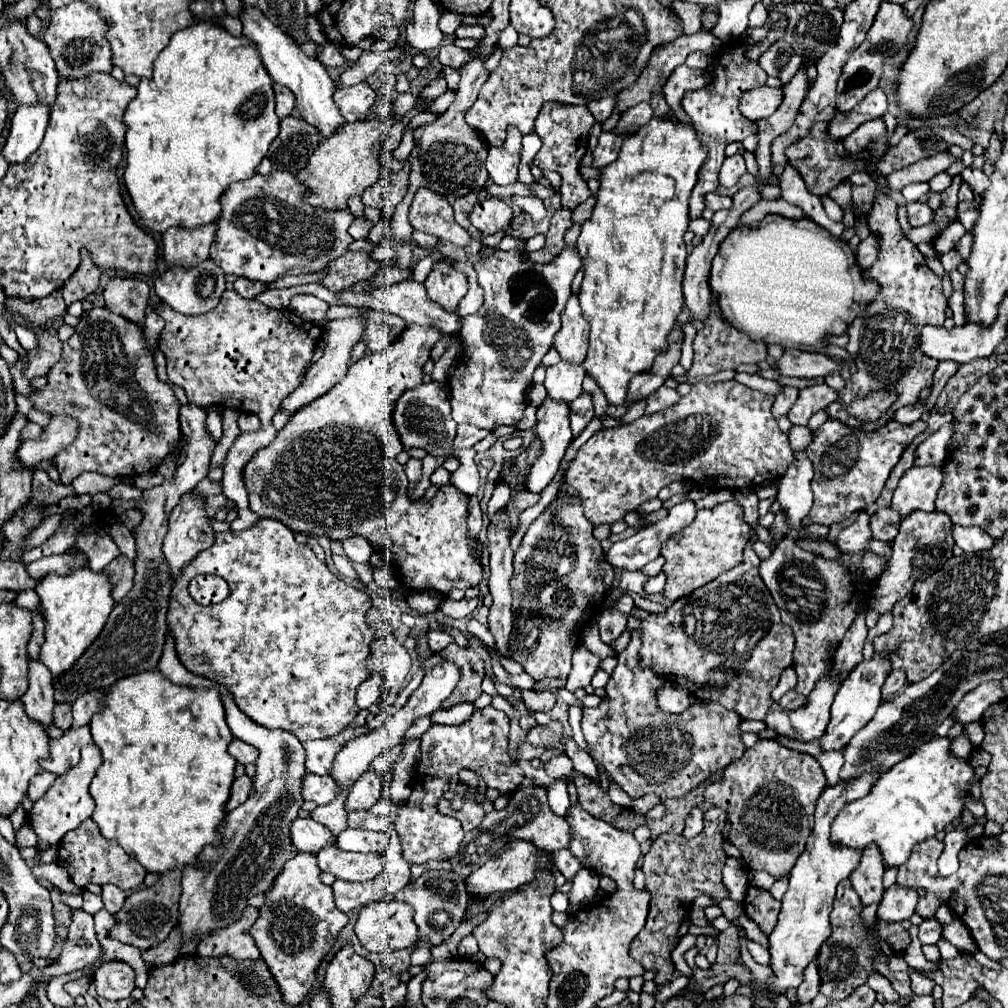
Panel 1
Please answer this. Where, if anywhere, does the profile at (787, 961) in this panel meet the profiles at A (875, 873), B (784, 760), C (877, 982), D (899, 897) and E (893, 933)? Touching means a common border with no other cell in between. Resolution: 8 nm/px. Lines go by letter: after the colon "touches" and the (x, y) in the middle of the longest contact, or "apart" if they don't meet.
A: touches (857, 864)
B: touches (811, 830)
C: apart
D: apart
E: touches (830, 915)

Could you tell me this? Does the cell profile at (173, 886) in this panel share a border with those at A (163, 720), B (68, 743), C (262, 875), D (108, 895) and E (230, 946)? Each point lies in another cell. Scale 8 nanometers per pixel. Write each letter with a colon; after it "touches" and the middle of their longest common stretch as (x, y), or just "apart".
A: touches (171, 870)
B: apart
C: touches (179, 899)
D: touches (123, 905)
E: apart

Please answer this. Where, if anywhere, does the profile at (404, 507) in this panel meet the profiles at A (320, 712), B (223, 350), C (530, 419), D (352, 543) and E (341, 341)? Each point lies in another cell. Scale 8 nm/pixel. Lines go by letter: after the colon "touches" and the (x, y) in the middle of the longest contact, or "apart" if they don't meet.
A: touches (279, 521)
B: touches (243, 475)
C: apart
D: touches (363, 537)
E: touches (324, 393)

